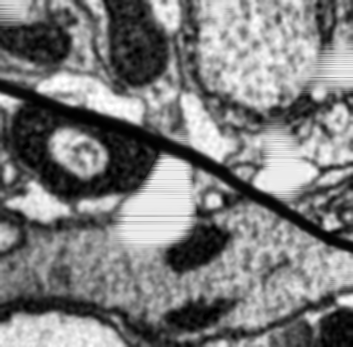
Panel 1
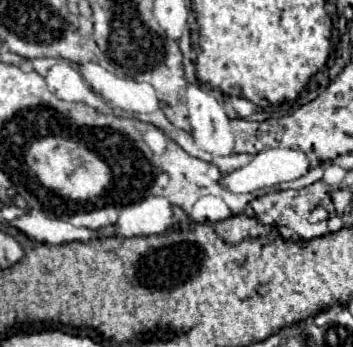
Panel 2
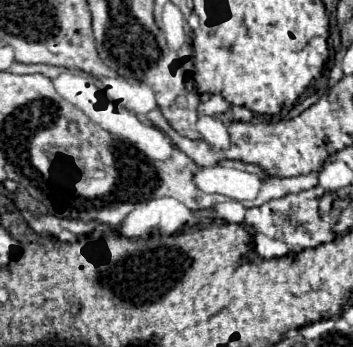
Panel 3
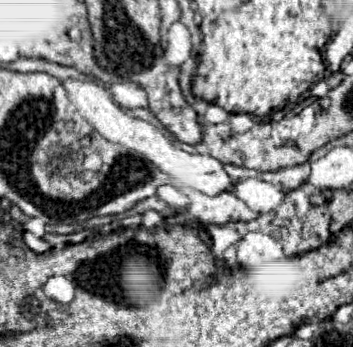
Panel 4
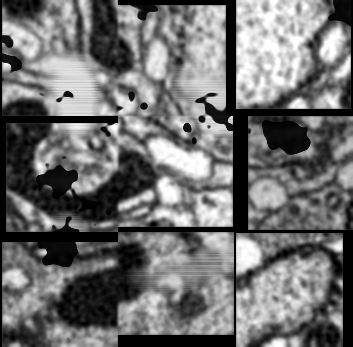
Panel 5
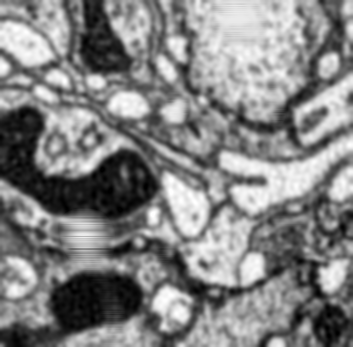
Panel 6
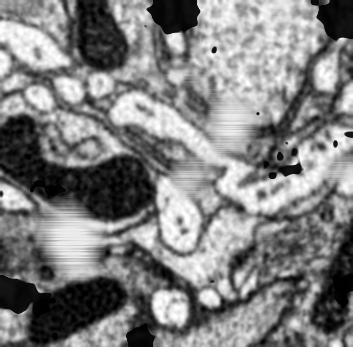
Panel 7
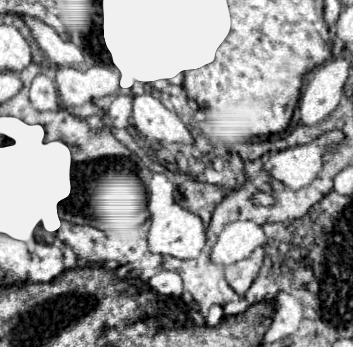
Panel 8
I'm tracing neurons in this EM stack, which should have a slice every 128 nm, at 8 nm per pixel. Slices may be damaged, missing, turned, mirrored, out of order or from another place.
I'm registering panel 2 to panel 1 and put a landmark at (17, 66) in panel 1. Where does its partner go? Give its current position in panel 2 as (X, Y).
(23, 51)

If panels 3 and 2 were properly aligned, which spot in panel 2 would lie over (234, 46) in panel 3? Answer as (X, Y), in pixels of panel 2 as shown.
(235, 42)

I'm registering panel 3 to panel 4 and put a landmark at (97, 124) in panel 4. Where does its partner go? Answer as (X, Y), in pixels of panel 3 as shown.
(100, 124)

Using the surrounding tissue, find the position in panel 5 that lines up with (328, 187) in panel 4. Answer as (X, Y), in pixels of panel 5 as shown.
(341, 187)

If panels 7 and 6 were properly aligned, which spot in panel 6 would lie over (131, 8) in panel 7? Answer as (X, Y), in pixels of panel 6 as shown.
(128, 17)

